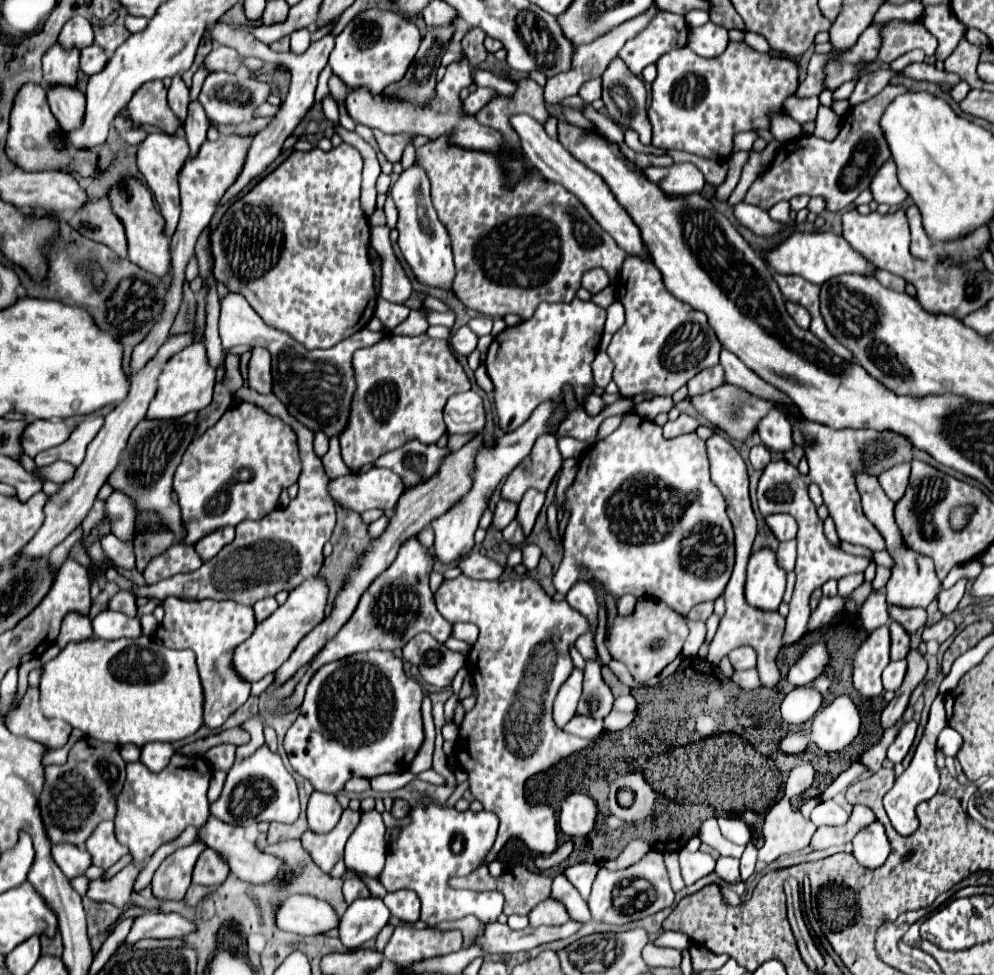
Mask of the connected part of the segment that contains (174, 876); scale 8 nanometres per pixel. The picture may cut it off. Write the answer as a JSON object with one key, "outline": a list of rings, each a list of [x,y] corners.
{"outline":[[[192,843],[166,857],[152,877],[152,895],[156,899],[180,901],[190,887],[194,863],[204,849],[204,843]]]}

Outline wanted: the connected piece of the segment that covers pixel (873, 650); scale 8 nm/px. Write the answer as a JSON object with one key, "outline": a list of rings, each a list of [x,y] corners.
{"outline":[[[880,627],[860,645],[854,655],[854,687],[864,697],[876,697],[884,691],[882,671],[890,661],[890,631]]]}

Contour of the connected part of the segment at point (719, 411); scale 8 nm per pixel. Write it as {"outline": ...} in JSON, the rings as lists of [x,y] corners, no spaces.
{"outline":[[[728,383],[716,391],[692,397],[692,405],[710,423],[740,441],[750,437],[756,431],[760,419],[774,407],[772,403],[758,401],[744,389]]]}

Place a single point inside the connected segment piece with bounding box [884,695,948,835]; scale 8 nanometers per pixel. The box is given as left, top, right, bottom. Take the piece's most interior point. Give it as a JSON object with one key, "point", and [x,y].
{"point":[919,782]}

